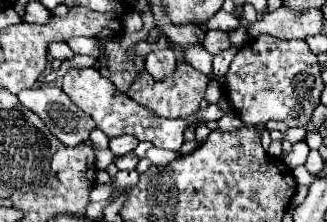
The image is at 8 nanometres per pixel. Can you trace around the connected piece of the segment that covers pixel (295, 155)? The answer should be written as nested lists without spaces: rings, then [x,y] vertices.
[[[302,141],[292,146],[289,153],[286,153],[283,157],[283,162],[293,170],[299,165],[303,165],[308,157],[309,147]]]

